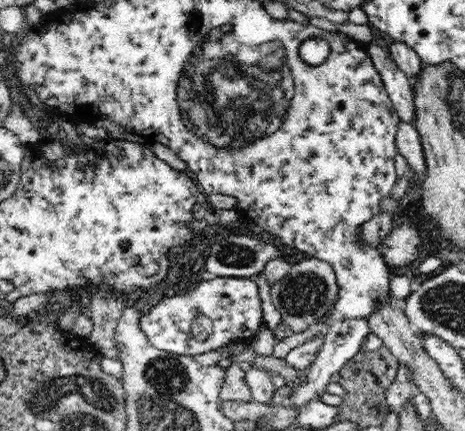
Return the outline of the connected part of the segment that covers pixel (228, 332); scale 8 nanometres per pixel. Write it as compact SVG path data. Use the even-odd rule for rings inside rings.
M206 276L190 291L166 297L149 313L141 313L140 321L144 333L156 349L190 358L239 342L249 344L252 337L260 331L262 322L262 303L256 282L251 278L218 276ZM200 316L213 322L212 333L203 342L198 341L191 332L191 326Z

